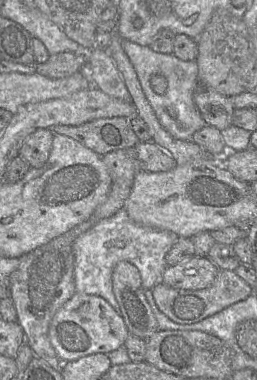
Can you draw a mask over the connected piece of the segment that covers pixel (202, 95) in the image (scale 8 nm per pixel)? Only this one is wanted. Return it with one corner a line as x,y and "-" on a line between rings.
197,84
193,99
207,125
220,131
232,125
234,107
229,97

